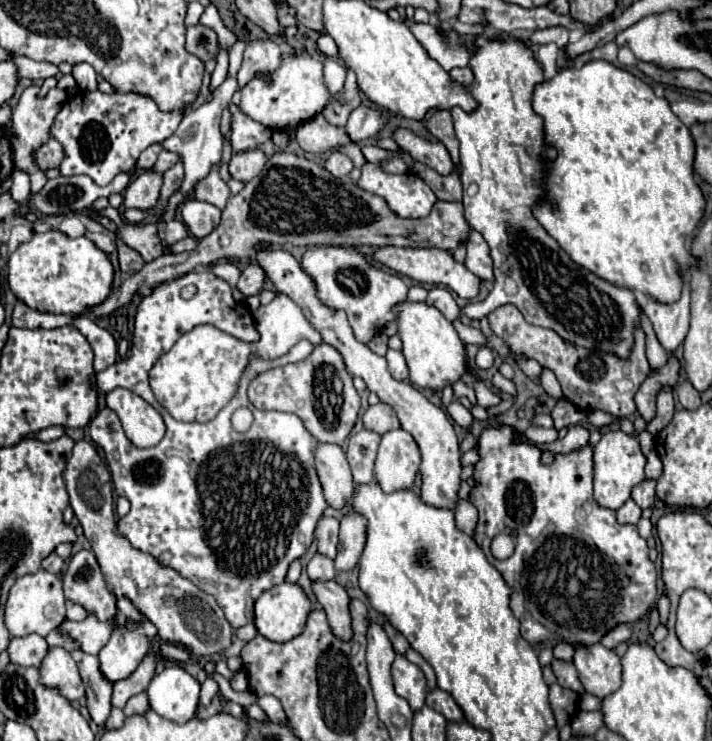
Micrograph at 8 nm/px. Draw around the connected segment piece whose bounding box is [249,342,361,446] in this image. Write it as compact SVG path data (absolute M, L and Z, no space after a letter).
M325 342L315 346L305 360L267 370L253 378L249 386L249 400L259 410L297 414L317 442L333 442L339 446L351 434L361 408L361 398L353 386L351 374L345 370L341 354Z

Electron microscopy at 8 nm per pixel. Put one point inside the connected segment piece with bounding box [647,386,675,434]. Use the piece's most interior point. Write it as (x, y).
(665, 410)

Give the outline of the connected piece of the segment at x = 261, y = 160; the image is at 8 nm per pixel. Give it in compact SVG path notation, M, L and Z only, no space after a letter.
M259 148L245 150L245 152L235 152L231 156L231 162L229 162L229 172L235 180L249 182L251 178L255 178L261 172L265 162L267 162L267 158Z

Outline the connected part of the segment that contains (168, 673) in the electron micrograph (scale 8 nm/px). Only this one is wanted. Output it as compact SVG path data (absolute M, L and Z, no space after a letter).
M167 666L161 674L157 674L149 688L149 704L151 708L177 724L183 724L195 716L199 704L201 684L195 676L185 672L181 666Z

